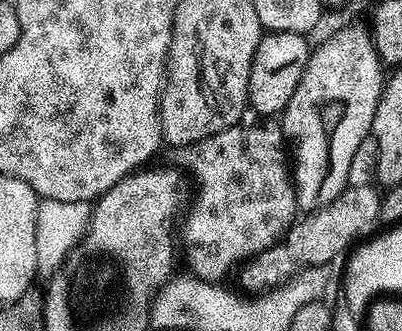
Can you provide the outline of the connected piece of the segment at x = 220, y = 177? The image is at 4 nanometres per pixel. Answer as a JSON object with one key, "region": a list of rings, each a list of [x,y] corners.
{"region":[[[264,118],[259,121],[257,128],[244,128],[245,126],[233,126],[222,130],[218,134],[210,134],[210,138],[202,138],[196,144],[187,145],[188,152],[188,172],[192,175],[192,180],[196,183],[196,197],[192,200],[192,209],[188,212],[188,217],[184,220],[184,229],[178,234],[178,240],[184,243],[184,252],[188,255],[187,271],[196,276],[199,280],[209,280],[211,282],[227,281],[227,276],[237,271],[245,262],[259,255],[260,252],[267,251],[279,244],[287,235],[290,225],[297,219],[298,205],[296,203],[296,190],[293,177],[290,175],[290,160],[286,155],[286,137],[284,129],[275,119]]]}

